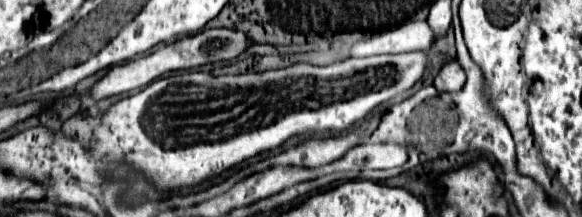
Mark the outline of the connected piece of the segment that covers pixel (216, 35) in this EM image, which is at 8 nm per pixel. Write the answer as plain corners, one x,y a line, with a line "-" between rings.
226,28
202,30
196,36
184,36
176,42
172,42
172,44
166,44
164,48
158,48
156,52
152,52
144,58
132,60
132,62
122,64
122,66
114,66
102,80
98,80
90,88
90,98
102,100
102,98
108,98
108,96
116,96
116,94
124,94
124,92
130,92
130,90
144,88
166,72
188,70
188,68
196,68
196,66
210,64
210,62
220,62
220,60
232,60
232,58
240,56
246,50
246,46
248,46
248,40
238,30
226,30

